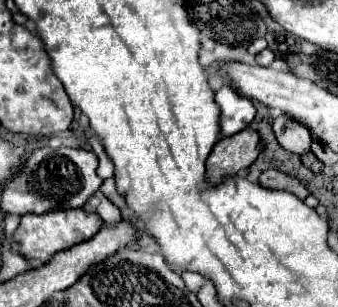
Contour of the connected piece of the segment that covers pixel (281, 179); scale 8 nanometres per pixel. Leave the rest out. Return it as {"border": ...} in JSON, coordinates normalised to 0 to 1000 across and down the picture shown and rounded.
{"border":[[[793,550],[769,570],[769,596],[793,616],[840,616],[840,622],[858,622],[870,629],[882,648],[905,648],[917,629],[911,616],[870,577],[822,557],[822,550]]]}

